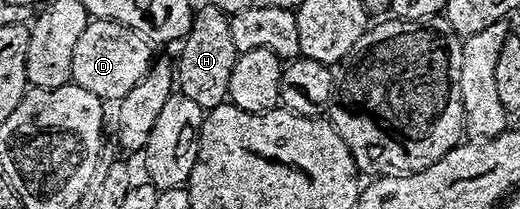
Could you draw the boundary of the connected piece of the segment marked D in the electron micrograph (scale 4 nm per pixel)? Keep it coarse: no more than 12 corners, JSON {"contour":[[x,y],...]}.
{"contour":[[92,19],[74,44],[72,79],[119,101],[154,62],[153,44]]}

